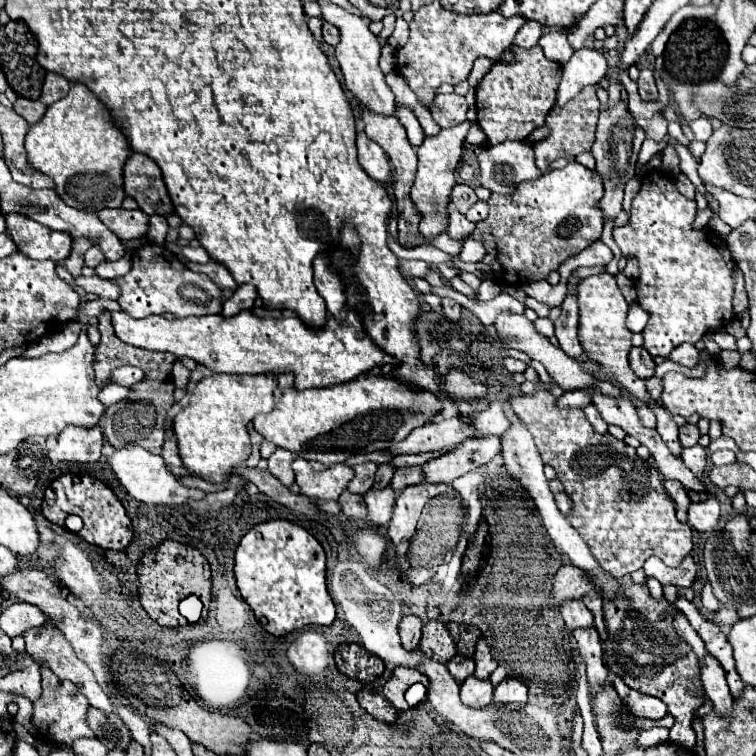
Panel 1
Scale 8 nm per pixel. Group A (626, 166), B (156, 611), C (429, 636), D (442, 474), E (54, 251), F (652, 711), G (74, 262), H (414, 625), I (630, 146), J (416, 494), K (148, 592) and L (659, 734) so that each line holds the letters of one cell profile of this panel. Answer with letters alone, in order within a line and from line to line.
A I
B K
C
D
E
F
G
H
J
L

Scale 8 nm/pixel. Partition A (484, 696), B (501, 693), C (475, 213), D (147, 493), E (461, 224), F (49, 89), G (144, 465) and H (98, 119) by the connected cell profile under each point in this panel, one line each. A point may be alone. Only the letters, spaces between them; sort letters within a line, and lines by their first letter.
A
B
C
D G
E
F
H

